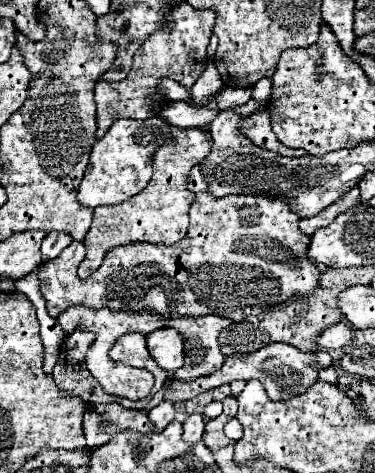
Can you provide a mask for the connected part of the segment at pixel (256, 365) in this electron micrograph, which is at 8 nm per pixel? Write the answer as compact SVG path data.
M271 343L261 347L255 353L247 353L243 357L227 357L223 367L211 375L205 377L197 377L193 381L179 381L179 379L171 379L171 383L165 387L165 401L177 403L177 401L187 401L199 393L205 393L209 389L215 389L223 383L231 383L235 379L259 379L267 391L267 395L273 401L281 401L281 399L291 399L295 395L301 395L307 391L307 387L311 387L311 383L317 379L317 373L325 367L331 365L331 355L327 351L311 351L311 353L303 353L287 343Z

